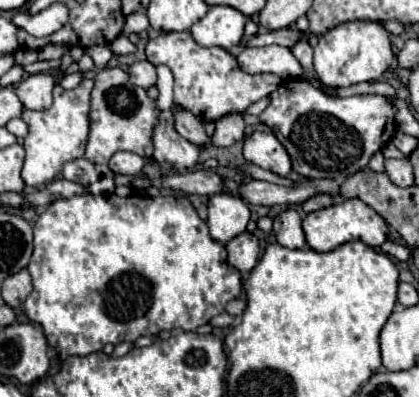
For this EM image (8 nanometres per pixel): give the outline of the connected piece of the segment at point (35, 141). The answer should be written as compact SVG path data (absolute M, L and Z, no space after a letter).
M84 77L76 89L54 87L54 105L46 111L24 111L22 119L28 125L28 135L24 137L26 159L22 167L22 179L30 187L40 187L52 181L62 165L84 155L84 145L88 139L88 97L94 81Z

